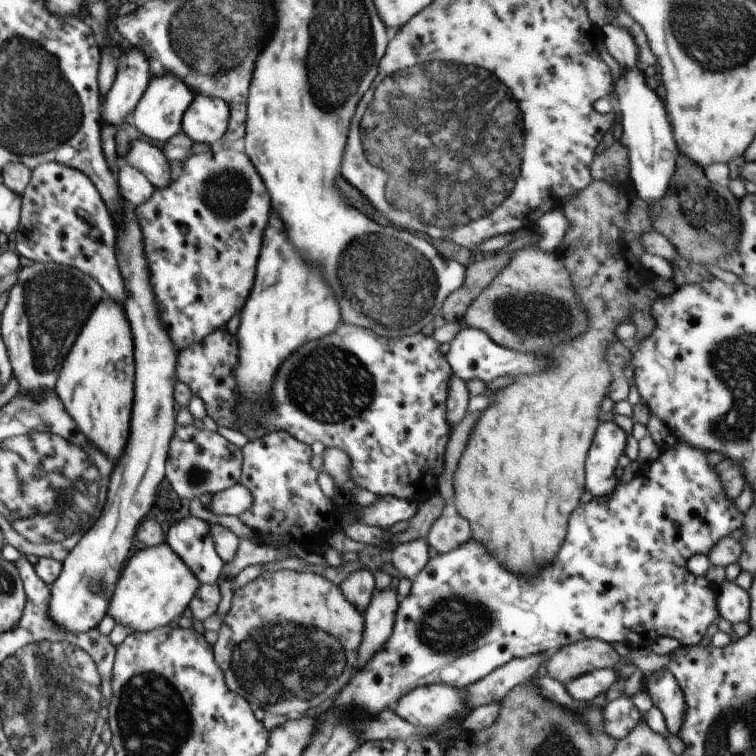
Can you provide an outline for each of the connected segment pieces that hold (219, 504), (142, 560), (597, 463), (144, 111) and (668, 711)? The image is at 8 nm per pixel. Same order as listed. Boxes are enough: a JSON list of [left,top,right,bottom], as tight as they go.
[[206,482,252,517],[108,540,201,632],[585,421,628,498],[129,73,196,145],[644,669,687,736]]

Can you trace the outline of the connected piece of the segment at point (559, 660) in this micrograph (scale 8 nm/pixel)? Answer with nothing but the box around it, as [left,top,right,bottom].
[544,639,621,683]

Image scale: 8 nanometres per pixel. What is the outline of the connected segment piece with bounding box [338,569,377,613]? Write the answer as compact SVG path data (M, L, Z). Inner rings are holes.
M366 569L353 572L338 587L346 600L362 613L368 608L373 592L377 588L374 575Z

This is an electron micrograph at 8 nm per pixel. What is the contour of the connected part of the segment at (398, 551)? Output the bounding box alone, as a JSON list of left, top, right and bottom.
[391,539,430,581]

